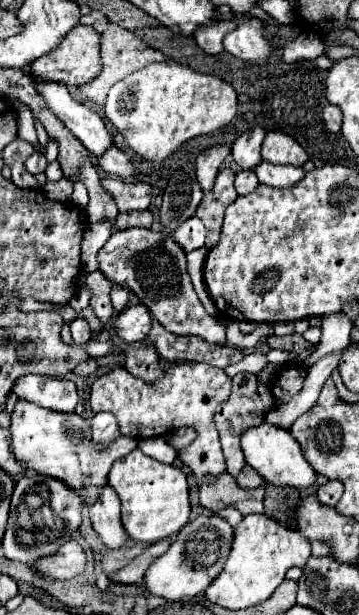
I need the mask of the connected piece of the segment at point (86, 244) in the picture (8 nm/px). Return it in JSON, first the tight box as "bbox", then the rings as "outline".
{"bbox":[81,219,113,271],"outline":[[[101,219],[97,223],[91,223],[83,235],[81,241],[81,255],[83,255],[83,267],[87,271],[95,271],[97,269],[97,251],[105,245],[105,241],[109,239],[113,229],[113,223],[109,223],[109,219]]]}

